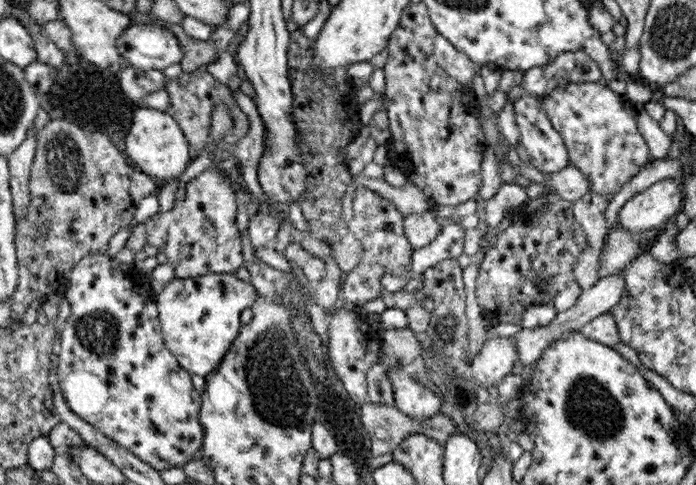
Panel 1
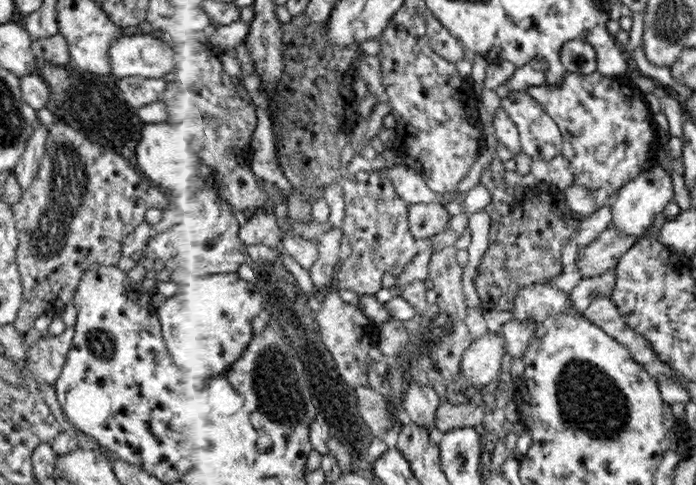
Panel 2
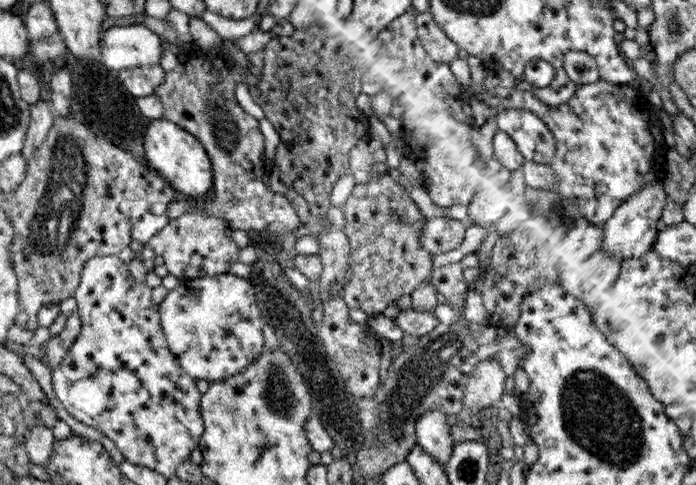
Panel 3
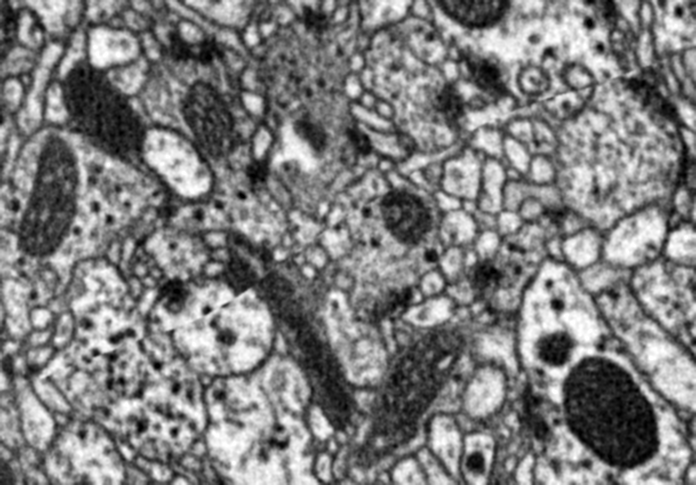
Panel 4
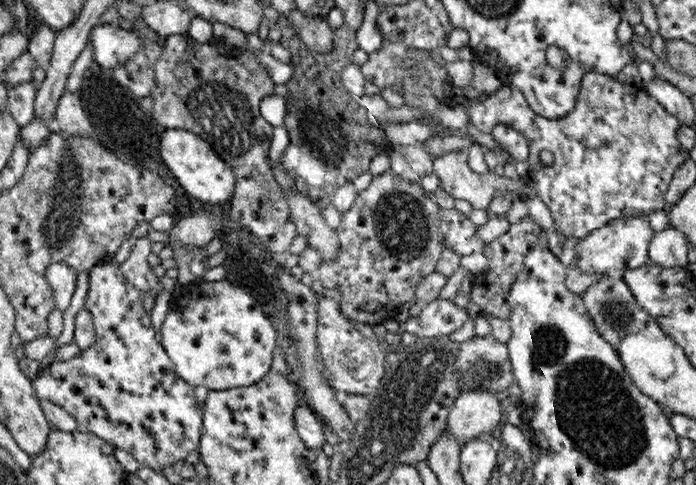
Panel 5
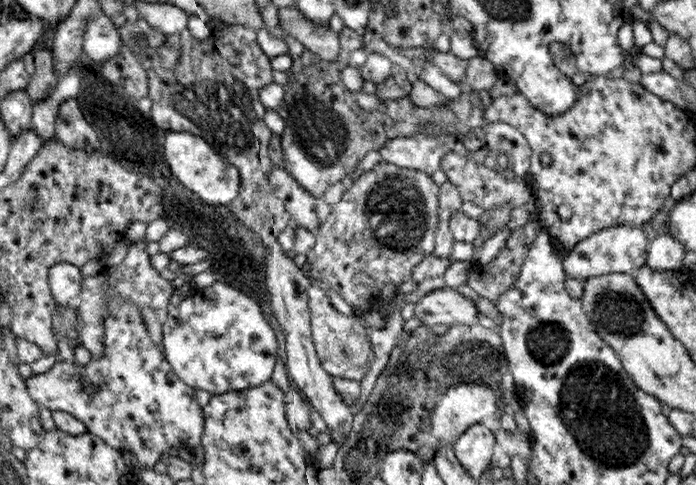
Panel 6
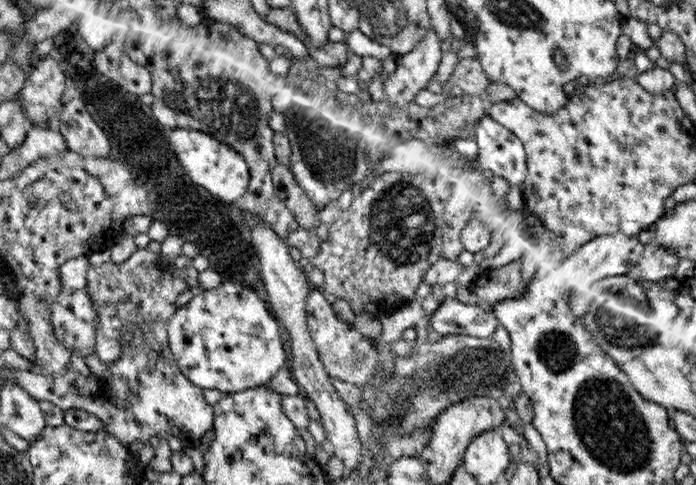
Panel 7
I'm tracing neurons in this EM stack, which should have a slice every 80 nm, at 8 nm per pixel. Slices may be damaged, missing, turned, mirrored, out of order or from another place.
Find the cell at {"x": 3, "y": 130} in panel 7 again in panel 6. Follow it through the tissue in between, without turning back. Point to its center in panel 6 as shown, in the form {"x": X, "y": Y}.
{"x": 16, "y": 110}

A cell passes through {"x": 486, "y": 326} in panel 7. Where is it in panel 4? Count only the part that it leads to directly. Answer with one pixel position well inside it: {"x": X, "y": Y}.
{"x": 433, "y": 312}

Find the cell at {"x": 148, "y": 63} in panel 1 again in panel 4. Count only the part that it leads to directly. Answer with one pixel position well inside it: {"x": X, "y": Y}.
{"x": 109, "y": 46}

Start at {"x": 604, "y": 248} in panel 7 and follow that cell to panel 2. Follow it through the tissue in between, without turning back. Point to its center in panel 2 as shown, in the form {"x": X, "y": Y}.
{"x": 635, "y": 206}

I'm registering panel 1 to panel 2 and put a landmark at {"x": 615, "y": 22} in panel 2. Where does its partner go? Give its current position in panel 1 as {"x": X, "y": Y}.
{"x": 618, "y": 33}

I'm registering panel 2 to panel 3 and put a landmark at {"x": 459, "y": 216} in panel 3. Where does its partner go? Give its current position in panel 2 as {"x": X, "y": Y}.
{"x": 453, "y": 202}

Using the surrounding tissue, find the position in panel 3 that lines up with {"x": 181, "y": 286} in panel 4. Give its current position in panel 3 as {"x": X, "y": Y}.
{"x": 192, "y": 285}

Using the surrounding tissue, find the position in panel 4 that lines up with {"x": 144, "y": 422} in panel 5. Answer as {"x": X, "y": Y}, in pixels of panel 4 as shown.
{"x": 148, "y": 412}

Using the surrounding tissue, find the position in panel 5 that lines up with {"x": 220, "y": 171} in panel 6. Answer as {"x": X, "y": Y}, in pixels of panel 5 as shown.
{"x": 222, "y": 171}

